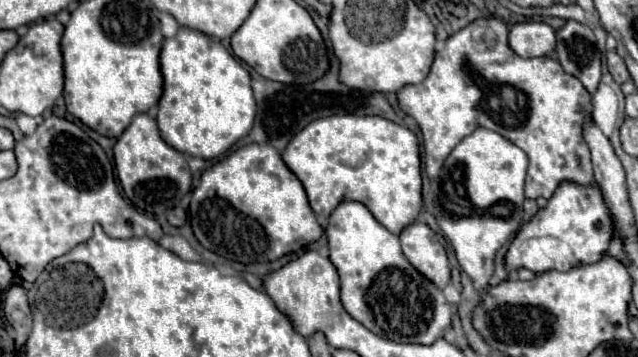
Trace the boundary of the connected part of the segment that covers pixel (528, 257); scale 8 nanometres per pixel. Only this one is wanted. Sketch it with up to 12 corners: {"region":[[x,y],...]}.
{"region":[[562,181],[520,227],[508,271],[566,271],[606,253],[598,185]]}

